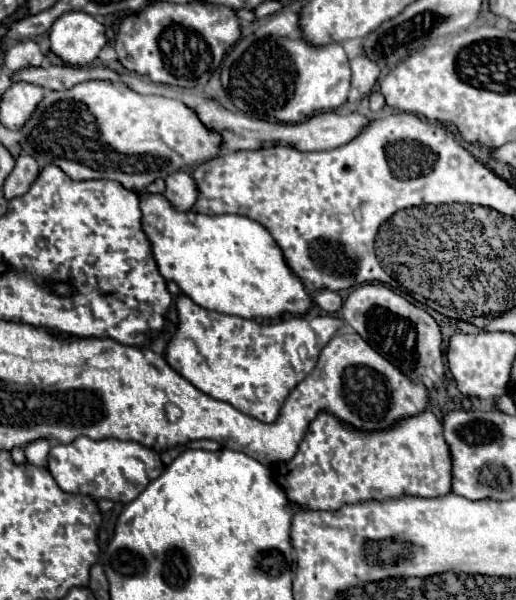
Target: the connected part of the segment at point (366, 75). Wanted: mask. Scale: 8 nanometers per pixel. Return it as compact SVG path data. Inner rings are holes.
M359 55L351 61L351 85L361 93L361 95L369 95L379 79L379 67L377 63L373 63L371 59L367 59L365 55Z

